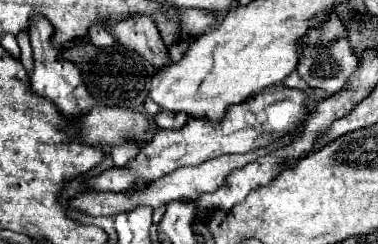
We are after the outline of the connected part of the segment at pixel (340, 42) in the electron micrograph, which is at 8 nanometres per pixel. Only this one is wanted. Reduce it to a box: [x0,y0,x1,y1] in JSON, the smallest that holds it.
[298,37,360,95]

